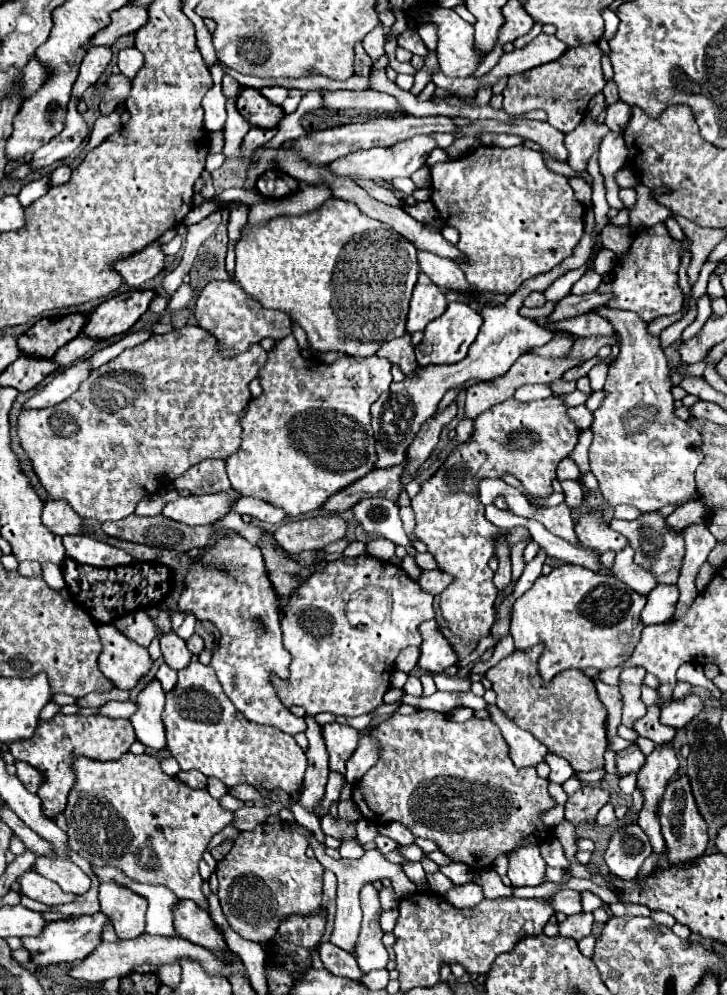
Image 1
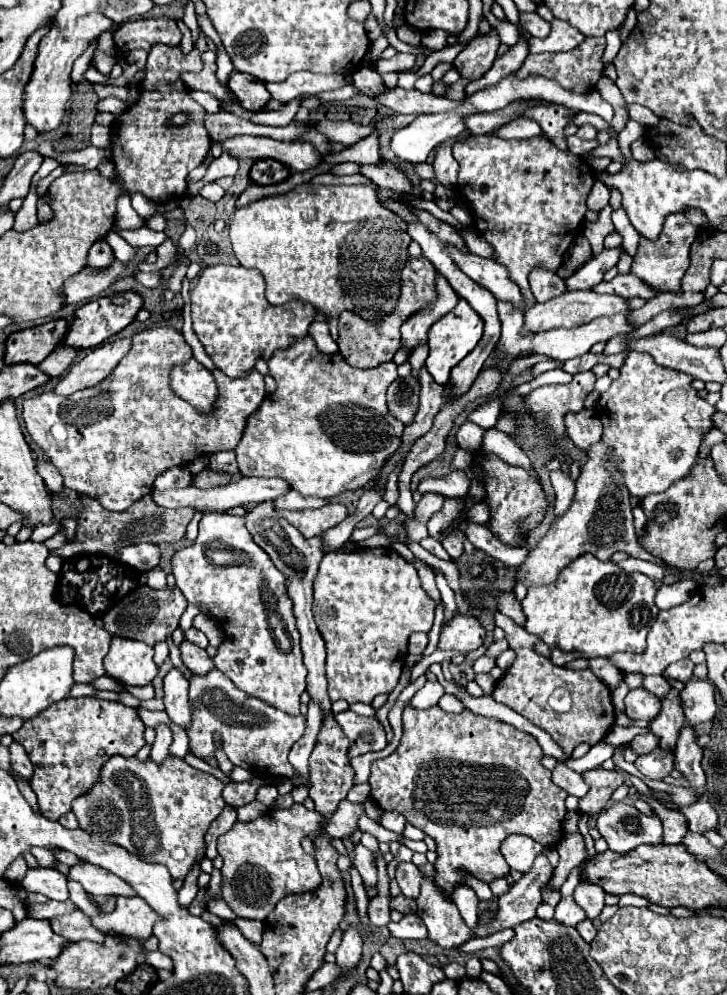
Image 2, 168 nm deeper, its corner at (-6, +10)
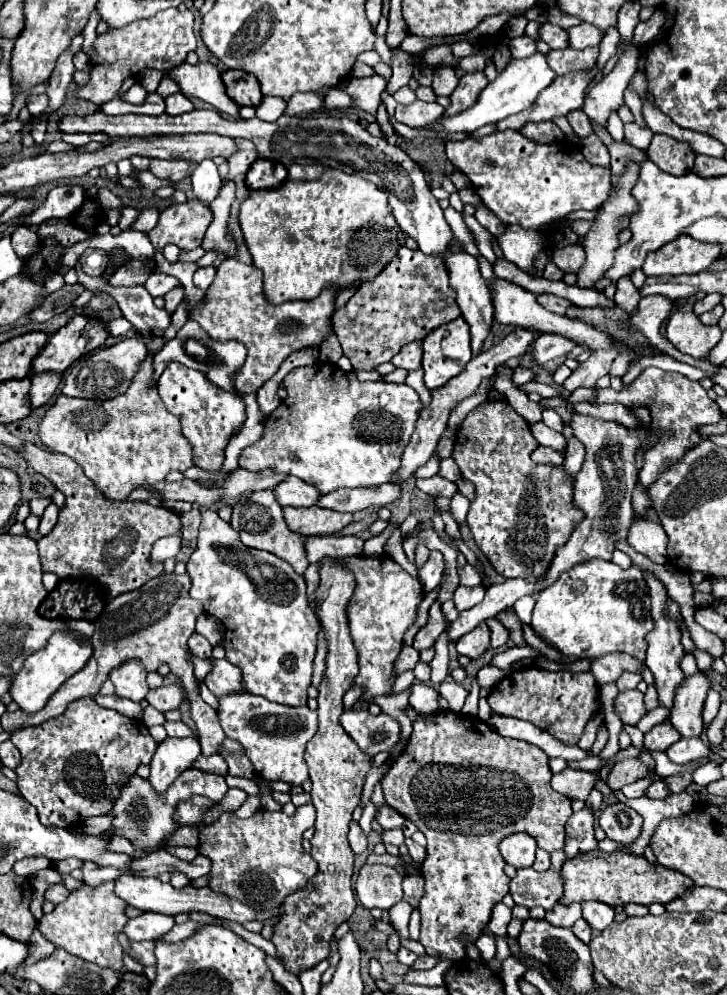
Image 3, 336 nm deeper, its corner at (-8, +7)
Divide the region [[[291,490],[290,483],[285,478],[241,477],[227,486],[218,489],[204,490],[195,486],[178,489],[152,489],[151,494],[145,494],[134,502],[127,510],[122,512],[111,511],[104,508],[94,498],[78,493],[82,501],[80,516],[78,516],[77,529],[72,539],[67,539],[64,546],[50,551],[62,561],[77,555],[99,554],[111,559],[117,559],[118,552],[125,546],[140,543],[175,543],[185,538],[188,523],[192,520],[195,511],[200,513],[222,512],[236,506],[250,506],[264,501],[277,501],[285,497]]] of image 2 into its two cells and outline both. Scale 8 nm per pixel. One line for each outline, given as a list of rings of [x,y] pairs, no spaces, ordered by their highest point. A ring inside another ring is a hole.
[[[241,477],[227,486],[220,486],[218,489],[204,490],[195,486],[182,487],[178,489],[152,489],[151,495],[157,506],[168,509],[180,509],[190,507],[200,513],[222,512],[236,506],[250,506],[264,501],[277,501],[277,498],[285,497],[291,490],[290,483],[285,478],[260,478]]]
[[[78,493],[82,501],[80,516],[78,516],[77,529],[72,539],[67,539],[64,546],[50,551],[62,561],[77,555],[99,554],[111,559],[117,559],[118,552],[125,546],[140,543],[175,543],[185,538],[188,523],[192,520],[195,510],[190,507],[180,509],[168,509],[157,506],[151,494],[145,494],[134,502],[127,510],[122,512],[111,511],[104,508],[94,498],[86,497],[86,494]]]

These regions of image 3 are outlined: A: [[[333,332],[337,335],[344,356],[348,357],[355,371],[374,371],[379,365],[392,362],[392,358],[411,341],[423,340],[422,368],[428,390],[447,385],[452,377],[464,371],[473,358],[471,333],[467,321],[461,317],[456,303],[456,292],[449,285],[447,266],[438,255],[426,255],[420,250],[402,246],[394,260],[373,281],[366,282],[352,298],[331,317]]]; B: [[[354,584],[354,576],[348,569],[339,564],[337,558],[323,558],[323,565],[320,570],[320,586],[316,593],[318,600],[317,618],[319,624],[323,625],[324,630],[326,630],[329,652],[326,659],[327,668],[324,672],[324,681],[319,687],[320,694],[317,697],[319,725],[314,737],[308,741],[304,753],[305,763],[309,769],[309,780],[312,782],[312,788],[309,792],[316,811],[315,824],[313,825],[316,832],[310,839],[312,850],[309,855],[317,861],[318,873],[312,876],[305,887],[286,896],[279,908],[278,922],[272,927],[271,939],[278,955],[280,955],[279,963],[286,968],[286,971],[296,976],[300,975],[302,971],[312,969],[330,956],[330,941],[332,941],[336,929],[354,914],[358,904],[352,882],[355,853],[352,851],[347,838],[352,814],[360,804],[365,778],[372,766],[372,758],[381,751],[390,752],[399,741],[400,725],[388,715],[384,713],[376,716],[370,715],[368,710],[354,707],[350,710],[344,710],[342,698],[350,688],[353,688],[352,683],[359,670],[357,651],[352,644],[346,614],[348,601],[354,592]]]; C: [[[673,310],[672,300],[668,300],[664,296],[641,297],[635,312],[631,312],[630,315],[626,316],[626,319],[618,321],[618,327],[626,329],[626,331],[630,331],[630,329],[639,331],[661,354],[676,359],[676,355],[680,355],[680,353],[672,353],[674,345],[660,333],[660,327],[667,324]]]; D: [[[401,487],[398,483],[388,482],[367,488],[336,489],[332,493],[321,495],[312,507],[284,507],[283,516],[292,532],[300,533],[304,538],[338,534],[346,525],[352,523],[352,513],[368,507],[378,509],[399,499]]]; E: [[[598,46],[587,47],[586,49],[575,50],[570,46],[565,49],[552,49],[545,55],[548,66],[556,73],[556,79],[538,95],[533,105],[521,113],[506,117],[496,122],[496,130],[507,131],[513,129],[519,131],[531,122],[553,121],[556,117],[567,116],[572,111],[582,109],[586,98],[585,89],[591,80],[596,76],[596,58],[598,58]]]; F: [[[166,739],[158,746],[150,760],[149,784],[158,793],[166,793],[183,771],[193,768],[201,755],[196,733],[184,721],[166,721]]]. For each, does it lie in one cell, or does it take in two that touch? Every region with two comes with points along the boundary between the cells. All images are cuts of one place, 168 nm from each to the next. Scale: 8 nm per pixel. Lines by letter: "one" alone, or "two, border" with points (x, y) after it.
A: two, border (460, 317), (458, 316), (454, 320), (434, 328), (423, 340)
B: two, border (344, 710), (339, 717), (339, 723), (353, 742), (371, 758)
C: one
D: two, border (314, 506), (333, 510), (351, 513)
E: two, border (595, 66), (587, 70), (556, 76)
F: two, border (167, 736), (182, 737), (196, 737)

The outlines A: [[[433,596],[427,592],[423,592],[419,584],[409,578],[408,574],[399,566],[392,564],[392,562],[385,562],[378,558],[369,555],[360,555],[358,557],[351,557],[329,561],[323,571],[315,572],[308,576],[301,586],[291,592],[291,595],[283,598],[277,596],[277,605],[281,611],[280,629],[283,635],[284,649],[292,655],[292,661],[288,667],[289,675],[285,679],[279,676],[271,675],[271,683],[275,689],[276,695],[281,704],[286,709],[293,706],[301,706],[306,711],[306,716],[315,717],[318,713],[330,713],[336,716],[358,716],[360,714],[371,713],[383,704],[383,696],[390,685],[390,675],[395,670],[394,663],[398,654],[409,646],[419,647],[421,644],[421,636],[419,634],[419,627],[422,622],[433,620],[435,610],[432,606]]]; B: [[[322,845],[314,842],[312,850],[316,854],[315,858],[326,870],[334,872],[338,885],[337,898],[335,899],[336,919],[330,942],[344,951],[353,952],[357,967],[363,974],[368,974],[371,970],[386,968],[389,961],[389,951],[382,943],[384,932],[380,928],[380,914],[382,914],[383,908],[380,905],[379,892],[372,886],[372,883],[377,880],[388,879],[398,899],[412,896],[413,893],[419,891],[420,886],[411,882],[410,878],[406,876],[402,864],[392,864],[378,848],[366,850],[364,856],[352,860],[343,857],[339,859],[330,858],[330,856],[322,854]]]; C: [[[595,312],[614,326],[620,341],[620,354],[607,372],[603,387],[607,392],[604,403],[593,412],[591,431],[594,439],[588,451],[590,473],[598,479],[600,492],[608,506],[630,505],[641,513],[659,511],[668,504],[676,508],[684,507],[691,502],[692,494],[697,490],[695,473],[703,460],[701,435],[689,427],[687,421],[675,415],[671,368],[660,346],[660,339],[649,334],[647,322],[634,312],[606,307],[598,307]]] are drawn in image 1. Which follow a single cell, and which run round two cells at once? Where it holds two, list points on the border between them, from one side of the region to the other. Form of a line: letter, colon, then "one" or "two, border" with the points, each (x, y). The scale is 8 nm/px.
A: one
B: two, border (371, 883), (366, 883), (359, 892), (362, 917), (355, 944), (352, 947), (353, 951)
C: one

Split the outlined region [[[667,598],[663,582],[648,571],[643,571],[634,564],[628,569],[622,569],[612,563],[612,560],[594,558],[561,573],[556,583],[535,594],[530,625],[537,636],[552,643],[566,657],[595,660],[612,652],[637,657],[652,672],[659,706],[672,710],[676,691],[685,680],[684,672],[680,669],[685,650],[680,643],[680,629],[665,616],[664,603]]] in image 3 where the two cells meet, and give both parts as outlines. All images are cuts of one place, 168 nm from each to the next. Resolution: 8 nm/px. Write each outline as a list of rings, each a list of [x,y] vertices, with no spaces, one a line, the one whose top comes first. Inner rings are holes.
[[[594,558],[587,563],[576,565],[565,573],[561,573],[553,585],[535,594],[534,611],[532,611],[531,629],[537,636],[552,643],[557,651],[566,657],[595,660],[607,653],[628,653],[645,662],[647,656],[646,636],[655,629],[652,615],[651,595],[645,584],[643,570],[634,564],[628,569],[604,559]]]
[[[643,571],[643,574],[645,584],[648,585],[649,593],[651,595],[652,615],[655,623],[655,629],[652,629],[652,631],[648,633],[648,636],[646,636],[647,656],[645,658],[645,665],[650,669],[654,677],[653,687],[655,687],[657,691],[659,706],[667,710],[672,710],[676,691],[685,680],[684,672],[680,669],[685,650],[680,643],[680,629],[665,616],[664,603],[667,600],[668,595],[663,582],[660,582],[659,578],[648,573],[648,571]]]

